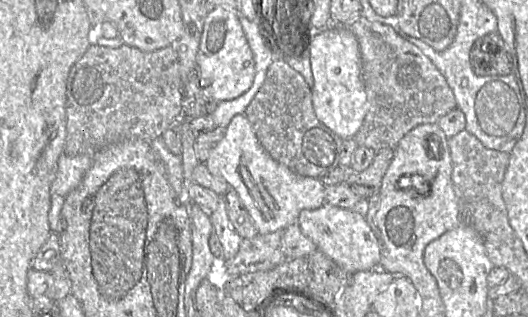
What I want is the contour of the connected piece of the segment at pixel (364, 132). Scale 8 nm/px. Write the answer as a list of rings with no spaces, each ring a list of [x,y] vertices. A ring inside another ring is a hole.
[[[364,17],[341,25],[356,37],[362,60],[362,78],[367,94],[367,113],[354,136],[360,147],[379,151],[395,149],[413,128],[437,121],[456,108],[454,94],[433,62],[415,45],[400,37],[395,30]]]

